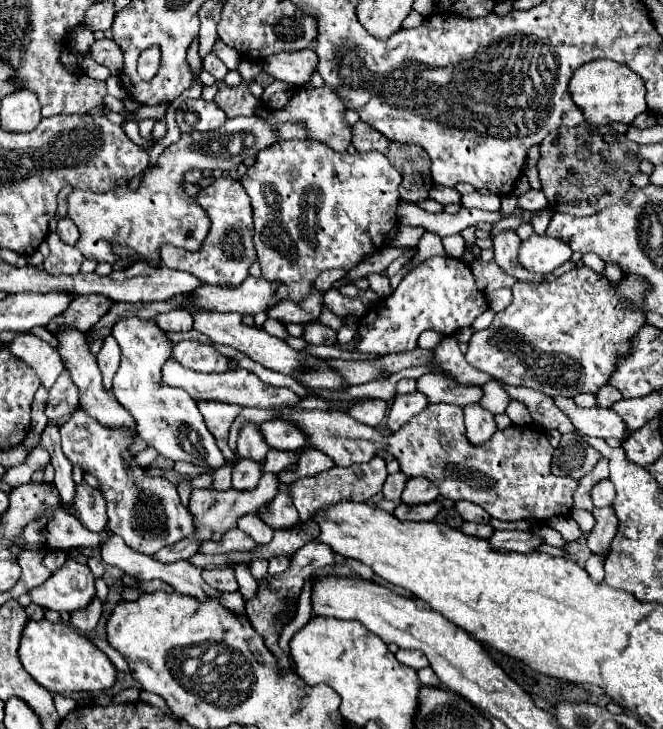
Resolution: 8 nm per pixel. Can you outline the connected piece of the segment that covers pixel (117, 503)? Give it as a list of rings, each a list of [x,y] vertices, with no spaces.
[[[81,408],[61,424],[61,448],[67,460],[99,480],[99,490],[107,502],[107,528],[121,536],[133,550],[155,554],[163,546],[171,546],[193,534],[195,526],[189,510],[179,500],[177,488],[163,476],[147,476],[145,468],[135,462],[135,456],[129,452],[133,442],[133,432],[103,426]]]

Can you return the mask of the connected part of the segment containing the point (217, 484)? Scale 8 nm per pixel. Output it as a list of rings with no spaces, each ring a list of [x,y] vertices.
[[[227,462],[225,466],[221,466],[219,470],[213,472],[213,488],[215,490],[231,488],[231,470],[233,470],[233,462]]]

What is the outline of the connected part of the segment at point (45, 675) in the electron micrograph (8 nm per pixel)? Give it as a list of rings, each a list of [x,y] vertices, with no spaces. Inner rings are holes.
[[[29,620],[23,628],[19,642],[19,658],[23,668],[49,692],[93,692],[105,690],[115,684],[115,666],[111,660],[85,636],[77,634],[71,626],[49,620]]]

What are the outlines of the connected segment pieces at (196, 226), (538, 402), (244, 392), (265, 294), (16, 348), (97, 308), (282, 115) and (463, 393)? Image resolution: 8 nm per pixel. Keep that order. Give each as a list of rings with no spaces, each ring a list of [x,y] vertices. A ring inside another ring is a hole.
[[[239,116],[233,120],[227,120],[221,128],[213,132],[195,132],[195,134],[183,134],[181,140],[173,146],[169,146],[161,156],[157,166],[153,166],[141,180],[141,186],[137,190],[129,190],[127,186],[109,190],[105,194],[79,190],[75,188],[67,196],[67,218],[75,222],[79,228],[79,240],[77,248],[85,258],[93,258],[97,262],[115,262],[115,256],[111,254],[111,242],[119,242],[123,246],[133,248],[139,258],[145,258],[149,262],[159,264],[159,246],[161,244],[175,244],[185,250],[199,250],[203,244],[203,238],[207,236],[207,230],[211,226],[207,214],[191,202],[191,196],[183,192],[183,174],[191,169],[220,169],[230,171],[239,166],[247,156],[255,156],[259,150],[275,144],[275,138],[271,138],[271,130],[267,130],[267,122],[253,118],[253,116]],[[239,134],[241,136],[241,152],[235,156],[215,152],[213,144],[223,144],[227,136]]]
[[[501,382],[501,386],[505,388],[505,392],[509,394],[511,400],[517,400],[517,402],[527,406],[527,410],[529,410],[535,424],[541,424],[547,430],[559,430],[561,434],[569,434],[569,432],[575,430],[573,424],[569,422],[569,418],[543,392],[531,390],[531,388],[507,386],[503,382]]]
[[[171,358],[167,366],[163,366],[163,382],[169,386],[183,388],[195,402],[197,400],[219,400],[219,402],[233,402],[239,406],[251,406],[251,408],[275,408],[275,406],[295,406],[301,398],[289,388],[277,388],[261,382],[253,372],[235,368],[229,370],[229,374],[193,374],[193,370],[187,370],[185,366],[179,366]]]
[[[247,276],[239,286],[209,286],[195,292],[195,298],[207,306],[207,310],[215,312],[239,312],[255,316],[259,312],[267,312],[279,304],[277,288],[279,282],[269,282],[263,276],[253,278]]]
[[[31,334],[17,336],[9,344],[9,350],[11,354],[27,362],[37,372],[37,376],[41,378],[41,384],[47,390],[55,384],[55,380],[63,372],[63,364],[59,362],[59,354],[55,354],[55,348]]]
[[[89,294],[89,296],[77,296],[73,298],[73,302],[67,306],[67,310],[63,314],[59,314],[59,318],[53,318],[53,326],[77,326],[77,330],[87,332],[89,328],[95,326],[95,322],[99,322],[109,308],[113,306],[113,300],[101,294]]]
[[[309,82],[299,86],[283,108],[275,110],[275,108],[269,108],[267,104],[261,104],[261,106],[255,108],[255,116],[267,120],[273,128],[277,124],[285,124],[285,122],[303,124],[305,132],[307,132],[307,140],[323,142],[335,152],[345,152],[347,146],[351,144],[351,126],[345,122],[343,114],[345,114],[343,100],[327,84],[323,84],[321,88],[313,88]]]
[[[443,374],[421,376],[417,380],[417,390],[429,398],[429,404],[445,402],[445,404],[459,404],[459,406],[475,404],[481,394],[481,390],[477,386],[473,386],[473,388],[459,386],[453,378],[443,376]]]

